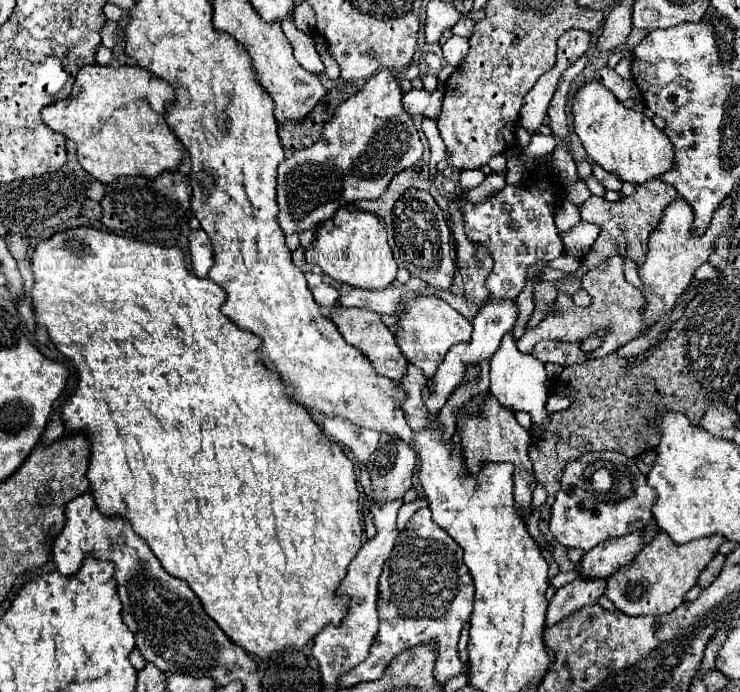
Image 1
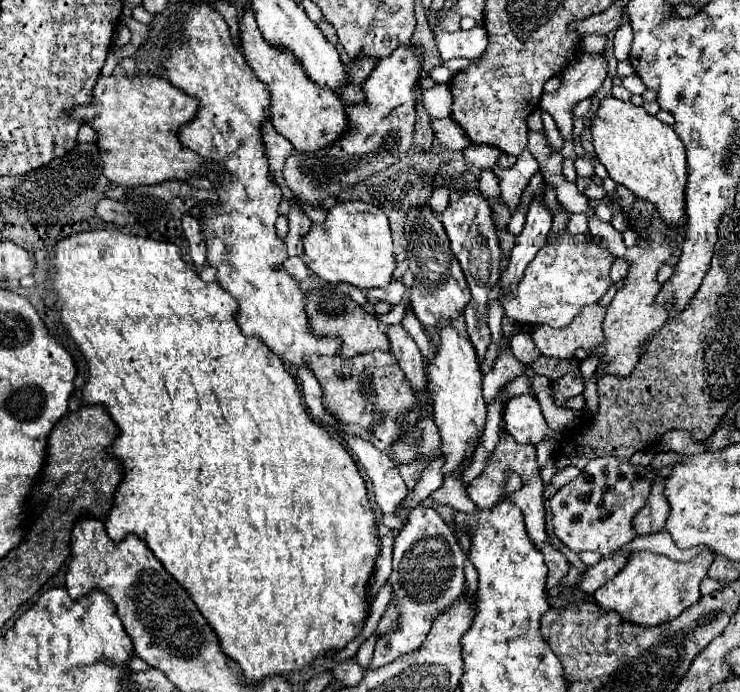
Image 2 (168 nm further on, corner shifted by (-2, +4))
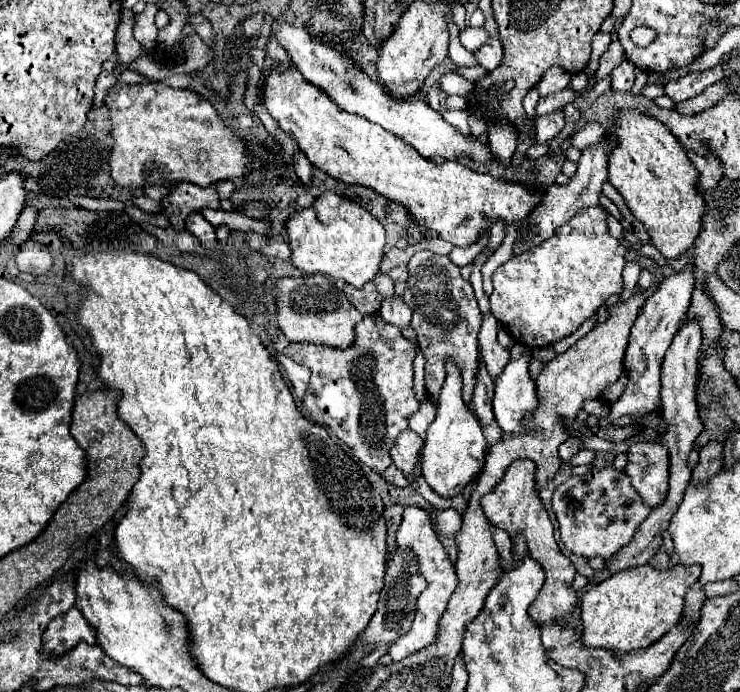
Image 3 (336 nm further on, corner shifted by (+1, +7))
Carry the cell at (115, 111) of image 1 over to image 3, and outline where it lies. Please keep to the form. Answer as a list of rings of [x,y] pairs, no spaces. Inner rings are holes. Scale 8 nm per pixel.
[[[147,82],[147,84],[123,84],[113,86],[113,94],[107,98],[109,118],[111,118],[111,136],[115,140],[111,150],[111,178],[121,186],[163,186],[169,182],[185,180],[197,186],[211,186],[219,180],[237,178],[245,174],[251,166],[259,166],[251,156],[247,156],[243,142],[223,126],[223,120],[217,116],[215,108],[209,100],[201,98],[193,90],[171,88],[163,82]]]

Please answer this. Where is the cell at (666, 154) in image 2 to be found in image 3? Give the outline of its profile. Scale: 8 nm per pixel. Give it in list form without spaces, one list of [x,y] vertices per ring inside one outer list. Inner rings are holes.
[[[639,110],[617,112],[615,126],[607,132],[617,136],[617,146],[609,152],[607,180],[625,198],[633,216],[641,220],[651,236],[651,244],[665,258],[677,258],[689,250],[699,236],[705,202],[697,192],[697,170],[687,158],[687,150],[659,120]]]

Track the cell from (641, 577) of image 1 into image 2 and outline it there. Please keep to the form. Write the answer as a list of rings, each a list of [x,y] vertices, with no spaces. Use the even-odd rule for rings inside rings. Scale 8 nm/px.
[[[636,551],[632,559],[628,559],[624,571],[610,579],[604,587],[594,593],[594,601],[600,609],[618,613],[626,623],[652,627],[666,623],[678,617],[684,609],[692,607],[702,595],[698,591],[700,581],[706,577],[710,565],[714,561],[712,551],[702,551],[688,563],[676,563],[664,555],[652,551]]]

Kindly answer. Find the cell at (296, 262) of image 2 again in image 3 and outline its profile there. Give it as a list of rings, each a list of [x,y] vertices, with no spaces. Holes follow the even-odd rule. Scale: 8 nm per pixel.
[[[279,236],[269,238],[269,240],[261,246],[261,250],[263,250],[265,256],[271,256],[271,258],[281,258],[281,260],[289,260],[289,258],[291,258],[291,248],[289,248],[289,244],[287,244],[283,238],[279,238]]]

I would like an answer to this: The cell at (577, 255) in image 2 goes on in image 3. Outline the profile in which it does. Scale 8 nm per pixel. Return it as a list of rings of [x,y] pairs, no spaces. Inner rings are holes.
[[[583,208],[569,222],[557,228],[557,232],[549,240],[543,240],[541,244],[537,244],[537,248],[515,256],[495,270],[493,294],[489,296],[491,314],[515,338],[515,342],[527,348],[541,348],[559,342],[561,338],[573,334],[603,302],[607,302],[611,294],[621,292],[625,252],[627,248],[623,248],[619,240],[611,238],[605,222],[605,212],[601,208]]]

